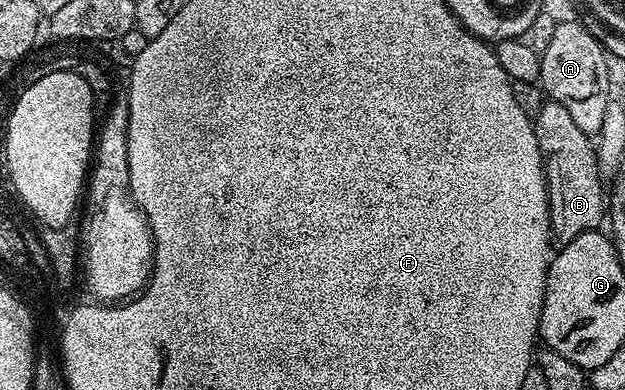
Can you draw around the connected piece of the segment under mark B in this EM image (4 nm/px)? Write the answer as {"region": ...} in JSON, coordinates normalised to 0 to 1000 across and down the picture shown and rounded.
{"region":[[[875,259],[869,279],[862,279],[862,300],[853,308],[856,351],[862,362],[866,410],[872,415],[872,474],[878,485],[878,597],[886,636],[906,633],[926,597],[957,590],[971,562],[971,490],[965,477],[962,436],[955,421],[955,382],[950,359],[914,303],[914,290],[901,279],[901,269]]]}

